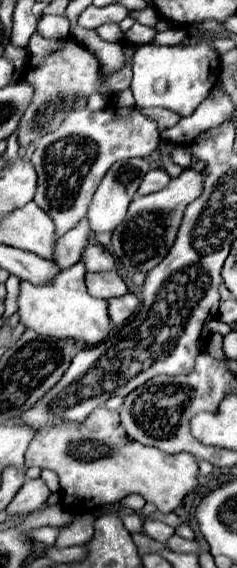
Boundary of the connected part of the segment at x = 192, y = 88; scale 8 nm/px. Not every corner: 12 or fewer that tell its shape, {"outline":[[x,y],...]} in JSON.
{"outline":[[207,42],[143,44],[131,60],[139,108],[189,116],[217,84]]}

